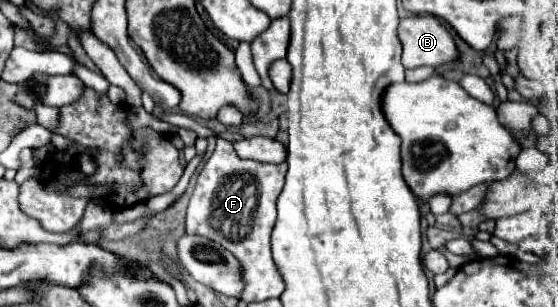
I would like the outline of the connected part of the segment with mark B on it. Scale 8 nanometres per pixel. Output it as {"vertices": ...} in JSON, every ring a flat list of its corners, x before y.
{"vertices":[[409,16,399,22,399,38,403,44,403,66,439,68,459,58,453,36,439,24,435,16]]}

